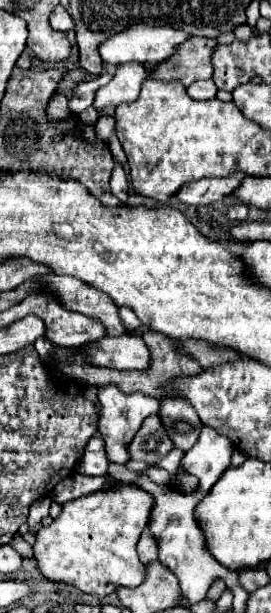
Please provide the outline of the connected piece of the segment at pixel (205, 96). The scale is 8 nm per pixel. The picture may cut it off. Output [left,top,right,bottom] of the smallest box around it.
[187,80,217,100]

